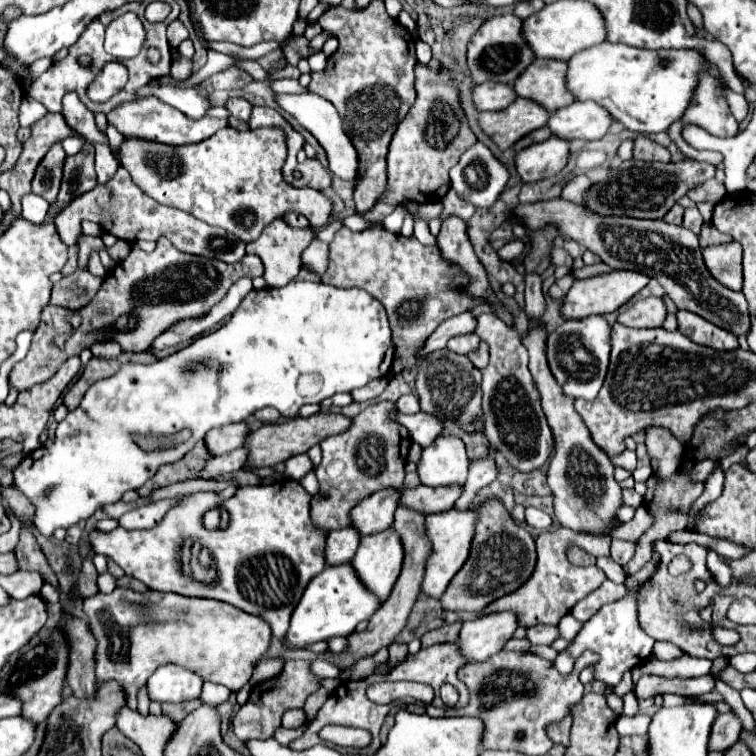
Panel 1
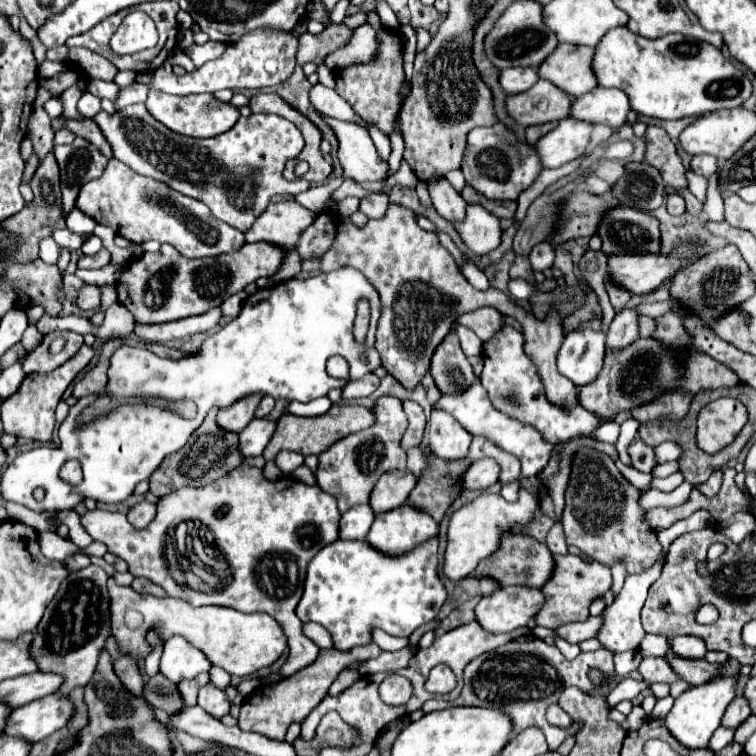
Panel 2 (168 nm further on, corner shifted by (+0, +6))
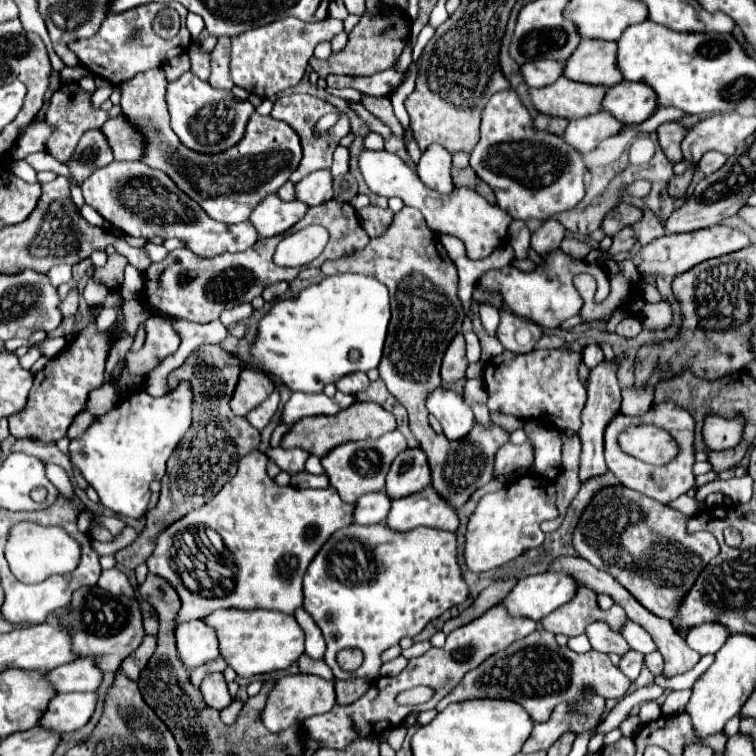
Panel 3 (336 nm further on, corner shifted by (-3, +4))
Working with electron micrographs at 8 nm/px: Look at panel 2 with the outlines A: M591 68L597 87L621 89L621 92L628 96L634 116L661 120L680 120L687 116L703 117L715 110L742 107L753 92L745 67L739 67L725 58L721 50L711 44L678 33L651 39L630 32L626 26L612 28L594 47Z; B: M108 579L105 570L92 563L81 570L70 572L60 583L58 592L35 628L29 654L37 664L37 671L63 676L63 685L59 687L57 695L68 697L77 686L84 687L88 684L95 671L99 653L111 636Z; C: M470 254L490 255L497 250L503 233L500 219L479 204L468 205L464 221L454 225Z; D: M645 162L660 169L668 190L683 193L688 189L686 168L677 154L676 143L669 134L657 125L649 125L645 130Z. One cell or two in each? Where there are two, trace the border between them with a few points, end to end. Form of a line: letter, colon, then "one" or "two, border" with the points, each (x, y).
A: one
B: one
C: one
D: one

